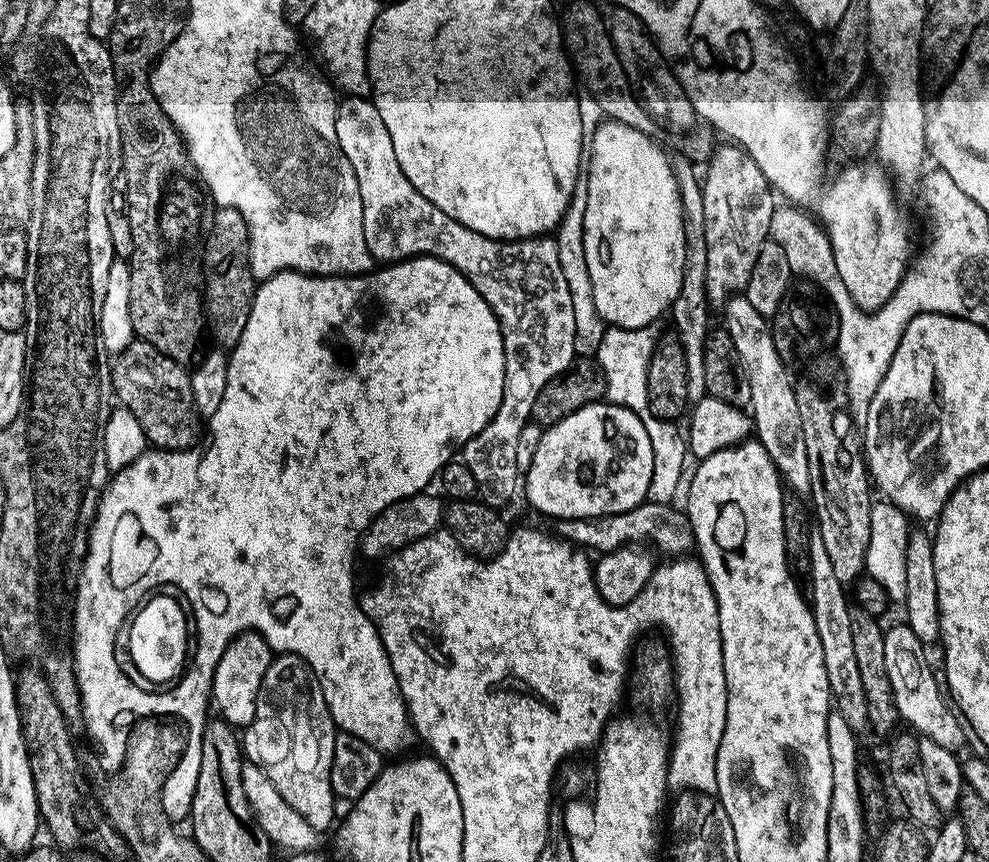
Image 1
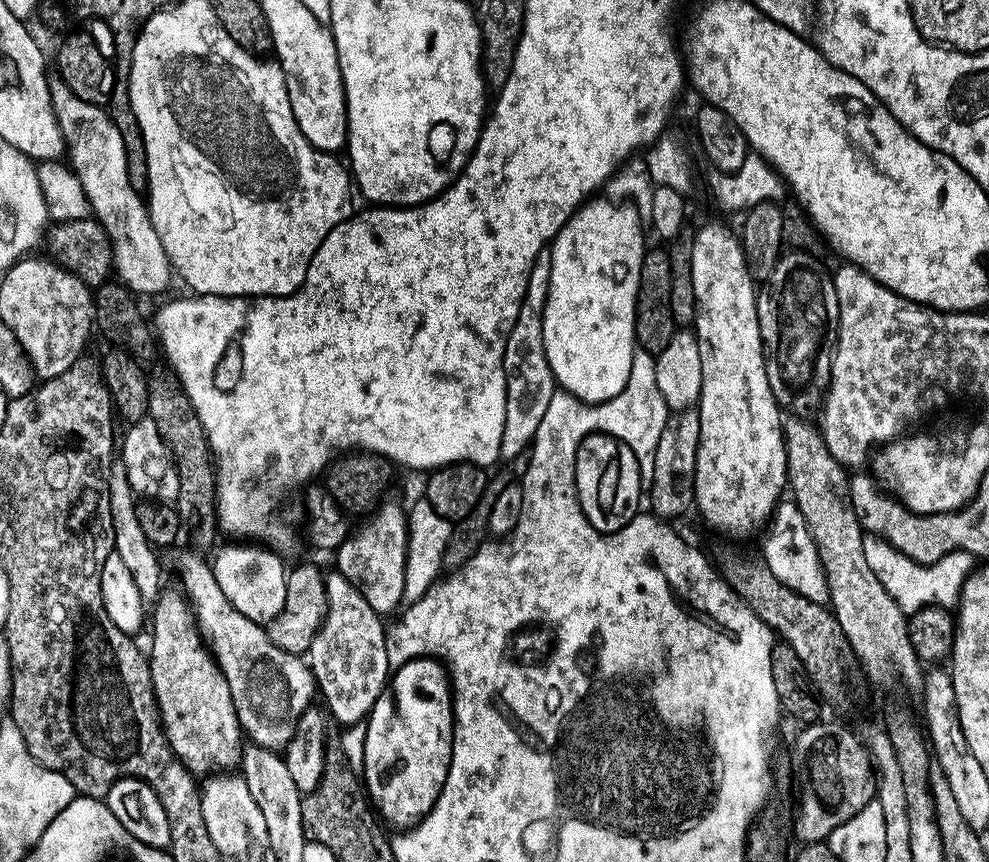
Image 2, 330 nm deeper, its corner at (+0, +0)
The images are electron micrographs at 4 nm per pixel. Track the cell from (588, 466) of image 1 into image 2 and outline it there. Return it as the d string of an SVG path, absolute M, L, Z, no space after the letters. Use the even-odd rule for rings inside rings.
M593 432L591 436L587 436L578 446L576 455L576 497L580 499L580 509L584 511L584 517L588 519L590 526L600 532L616 532L626 527L637 516L639 508L636 507L642 497L638 462L633 450L604 432Z

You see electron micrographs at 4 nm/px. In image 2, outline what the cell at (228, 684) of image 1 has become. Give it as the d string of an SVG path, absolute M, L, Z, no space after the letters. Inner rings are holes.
M228 542L211 561L222 594L240 614L256 624L266 626L282 612L286 600L287 569L277 553L248 542Z

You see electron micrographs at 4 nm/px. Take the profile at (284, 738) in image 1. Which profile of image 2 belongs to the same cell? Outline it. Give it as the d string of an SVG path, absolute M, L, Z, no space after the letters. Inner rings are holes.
M187 551L180 552L176 556L176 572L180 575L178 584L188 598L188 604L196 616L196 625L200 628L200 635L203 636L208 651L226 678L226 686L230 686L230 698L234 702L234 710L243 735L260 748L283 750L287 748L304 711L313 707L312 695L315 697L318 691L312 671L297 653L274 646L274 642L261 625L246 618L245 614L240 614L226 595L222 594L211 563L207 559L204 561L199 551Z

